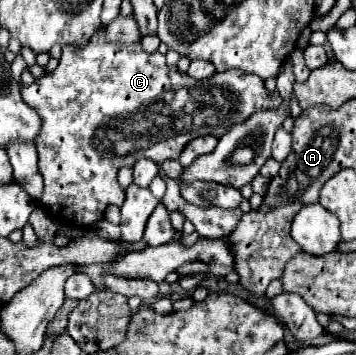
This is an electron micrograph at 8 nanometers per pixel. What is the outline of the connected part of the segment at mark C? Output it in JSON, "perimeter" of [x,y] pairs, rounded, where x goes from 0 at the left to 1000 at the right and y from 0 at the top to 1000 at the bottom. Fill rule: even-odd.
{"perimeter":[[[287,82],[258,99],[236,132],[174,132],[169,183],[101,223],[84,245],[62,245],[62,279],[107,313],[118,330],[118,375],[101,392],[107,420],[107,470],[124,499],[118,583],[129,583],[157,617],[213,628],[213,634],[264,634],[292,617],[292,589],[303,572],[343,577],[348,532],[331,527],[326,487],[348,465],[376,465],[388,448],[410,442],[433,459],[466,448],[500,448],[517,408],[567,380],[624,386],[646,369],[652,352],[685,346],[719,313],[770,307],[792,290],[781,256],[758,262],[736,223],[719,211],[685,211],[674,200],[635,200],[596,211],[590,256],[556,268],[556,228],[517,234],[517,206],[500,189],[478,189],[461,172],[461,155],[410,149],[393,121],[343,127],[298,115]]]}

